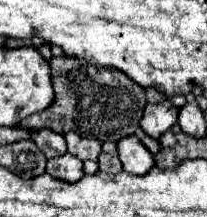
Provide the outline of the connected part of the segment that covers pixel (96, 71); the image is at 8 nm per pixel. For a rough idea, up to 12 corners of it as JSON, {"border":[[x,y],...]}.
{"border":[[53,57],[51,107],[19,127],[99,141],[135,133],[143,87]]}

